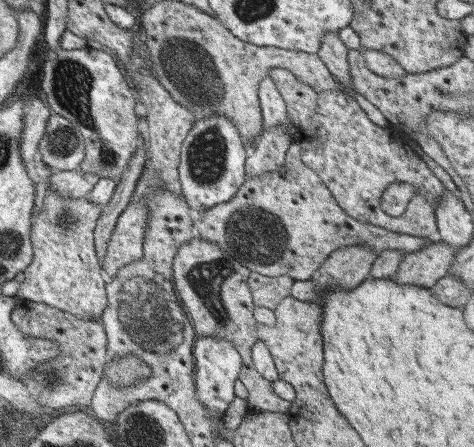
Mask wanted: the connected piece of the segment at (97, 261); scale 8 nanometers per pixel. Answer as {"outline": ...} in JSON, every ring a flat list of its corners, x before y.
{"outline":[[47,189,43,207,37,215,32,230,32,243,36,256,31,265,24,270,24,281,16,296,24,301,47,304,59,310,69,312,79,319,93,318,101,320,104,311,111,305,111,276,105,270,105,261,101,260,96,239,96,226,102,217,102,207,86,198,63,198,52,189]]}

